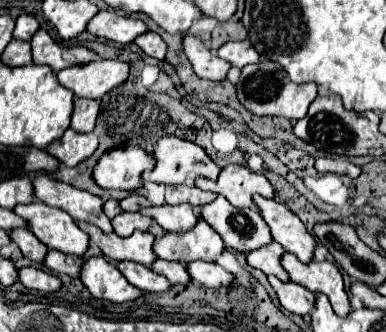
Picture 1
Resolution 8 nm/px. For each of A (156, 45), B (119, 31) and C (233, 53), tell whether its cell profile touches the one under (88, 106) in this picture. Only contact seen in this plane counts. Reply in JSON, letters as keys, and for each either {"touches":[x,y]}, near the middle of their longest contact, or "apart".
{"A":"apart","B":"apart","C":"apart"}

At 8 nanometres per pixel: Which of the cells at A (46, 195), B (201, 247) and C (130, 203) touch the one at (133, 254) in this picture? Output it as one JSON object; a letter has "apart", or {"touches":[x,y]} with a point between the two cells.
{"A":{"touches":[95,226]},"B":{"touches":[152,248]},"C":"apart"}

